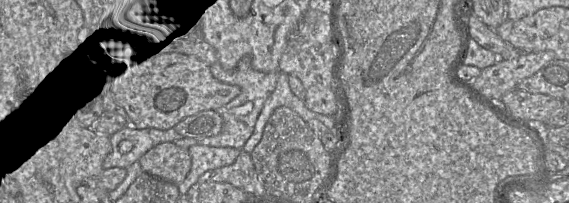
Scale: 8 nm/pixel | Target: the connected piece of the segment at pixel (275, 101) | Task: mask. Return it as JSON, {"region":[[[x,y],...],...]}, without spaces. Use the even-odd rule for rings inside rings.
{"region":[[[280,72],[277,78],[277,83],[274,91],[266,99],[263,108],[257,118],[252,135],[244,144],[242,150],[247,153],[252,153],[256,145],[260,142],[264,127],[273,113],[273,111],[280,106],[286,106],[297,114],[299,114],[305,121],[316,118],[317,113],[308,109],[303,100],[298,98],[290,89],[288,83],[288,75]]]}

